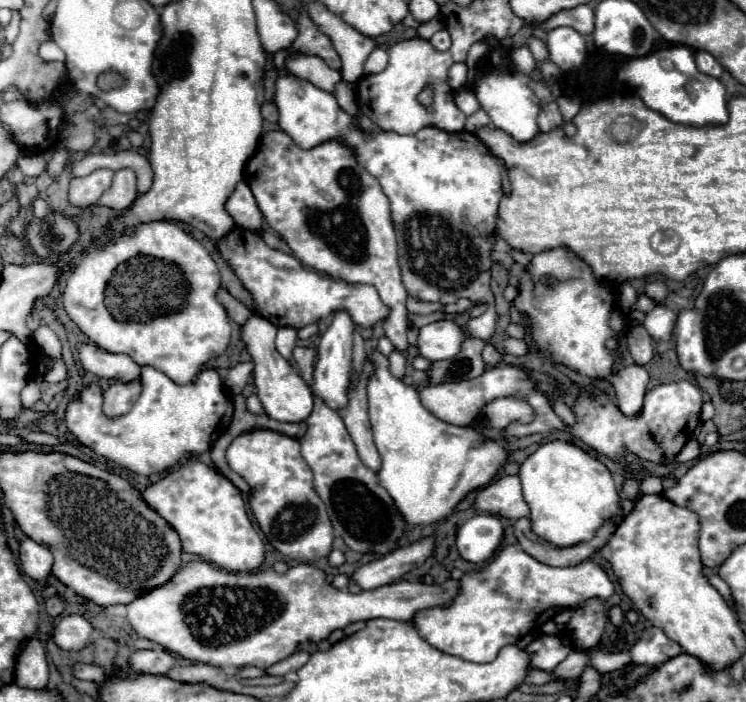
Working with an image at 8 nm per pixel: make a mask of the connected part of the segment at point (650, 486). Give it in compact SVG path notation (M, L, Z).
M656 475L648 476L642 481L640 485L639 497L644 494L660 494L662 490L662 477Z

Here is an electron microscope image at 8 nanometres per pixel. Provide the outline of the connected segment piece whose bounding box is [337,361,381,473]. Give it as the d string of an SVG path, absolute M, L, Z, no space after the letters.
M365 361L363 373L361 373L361 381L357 387L349 389L349 405L345 409L339 409L337 413L341 415L341 419L345 421L345 427L357 447L359 459L371 469L371 471L379 471L381 469L381 455L373 443L373 433L371 433L371 423L369 423L369 415L367 415L367 393L365 393L365 385L369 375L373 375L373 365L371 361Z

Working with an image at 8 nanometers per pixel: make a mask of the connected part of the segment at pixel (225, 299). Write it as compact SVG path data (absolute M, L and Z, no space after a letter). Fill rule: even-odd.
M221 289L219 293L219 301L225 305L225 309L227 309L227 313L229 313L229 317L237 323L237 325L243 325L253 313L251 313L251 309L247 309L245 305L241 305L237 299L233 299L225 289Z

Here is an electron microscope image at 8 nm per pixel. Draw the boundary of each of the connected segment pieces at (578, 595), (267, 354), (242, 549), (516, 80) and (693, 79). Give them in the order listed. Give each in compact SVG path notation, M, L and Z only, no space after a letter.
M519 543L501 549L493 563L489 563L483 571L465 573L459 583L461 593L453 599L449 607L433 607L427 611L419 611L419 615L415 615L415 623L419 627L419 635L427 639L433 647L475 663L493 661L503 645L519 643L519 639L527 635L535 625L541 627L543 621L553 619L561 609L575 607L591 597L609 599L615 593L615 585L601 565L593 561L583 561L575 567L549 567L525 553Z
M253 315L243 327L241 327L241 339L247 345L247 351L253 357L255 363L255 387L257 395L263 403L263 409L269 417L277 421L287 423L299 423L305 421L313 409L313 393L309 391L307 383L303 383L301 375L277 353L275 349L275 333L277 327L273 323L267 323L267 319Z
M191 459L147 487L141 495L179 533L187 553L195 553L231 573L249 573L263 565L265 545L249 521L241 491L213 467Z
M499 47L489 53L487 63L481 69L481 77L473 89L477 101L481 103L481 109L489 115L493 125L497 129L509 133L517 141L531 141L539 133L537 115L539 115L541 105L539 105L533 89L529 87L531 81L543 81L539 67L535 67L531 73L521 73L515 69L515 65L509 57L509 51Z
M675 45L669 49L655 51L643 59L629 59L621 67L619 77L637 87L637 93L647 107L659 111L661 115L675 123L705 127L705 125L725 125L729 121L725 85L719 79L697 71L695 57L689 47Z

